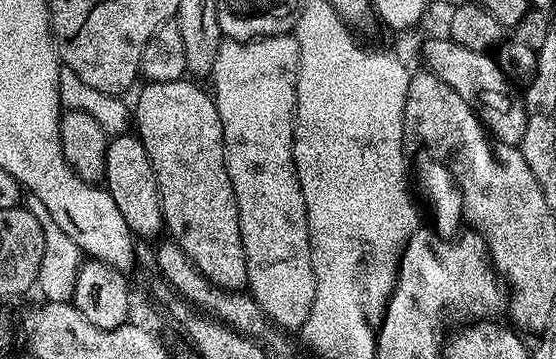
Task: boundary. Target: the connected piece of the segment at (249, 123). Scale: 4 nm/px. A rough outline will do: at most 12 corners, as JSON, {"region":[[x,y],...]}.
{"region":[[293,33],[223,41],[212,97],[248,292],[316,300],[294,163]]}

